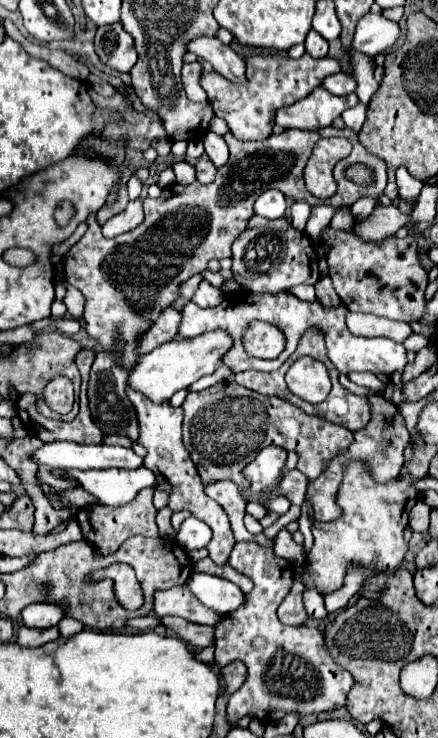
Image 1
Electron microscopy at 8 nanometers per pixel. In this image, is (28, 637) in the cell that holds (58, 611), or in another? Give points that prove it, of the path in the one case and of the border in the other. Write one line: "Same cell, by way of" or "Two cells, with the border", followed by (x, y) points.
Two cells, with the border (23, 625), (27, 626), (28, 628), (35, 628), (38, 630), (45, 630), (48, 628), (57, 627)

